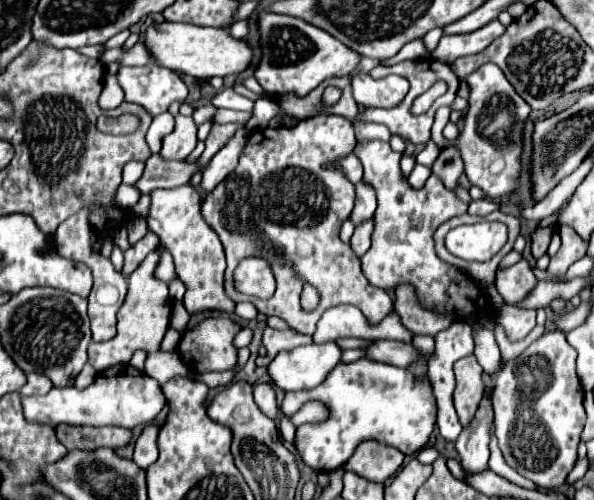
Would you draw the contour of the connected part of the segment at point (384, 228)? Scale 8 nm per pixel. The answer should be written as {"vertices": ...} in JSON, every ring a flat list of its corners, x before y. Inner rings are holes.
{"vertices":[[372,140,372,142,366,142,366,144,358,144,356,150,354,150,354,154,360,158,360,162,364,166,364,182,368,182,368,184,374,186,376,198,378,198,378,208,376,208,376,214,374,214,376,226,374,226,374,234,372,234,372,246,360,258,362,260,362,272,368,278,368,282,374,284,376,288,396,288,398,284,408,282,408,284,416,286,418,298,420,298,420,302,424,306,434,306,438,310,450,310,450,312,456,314,456,318,464,318,464,316,486,316,492,308,490,308,490,302,488,302,484,290,466,272,462,272,462,270,454,268,452,264,440,260,436,256,434,238,432,238,434,232,436,232,436,228,442,222,450,220,452,216,466,214,468,204,460,202,454,196,454,192,448,190,442,184,442,180,433,173,424,184,424,188,414,190,402,178,402,172,400,172,400,158,402,158,402,154,400,152,394,152,388,142]]}

